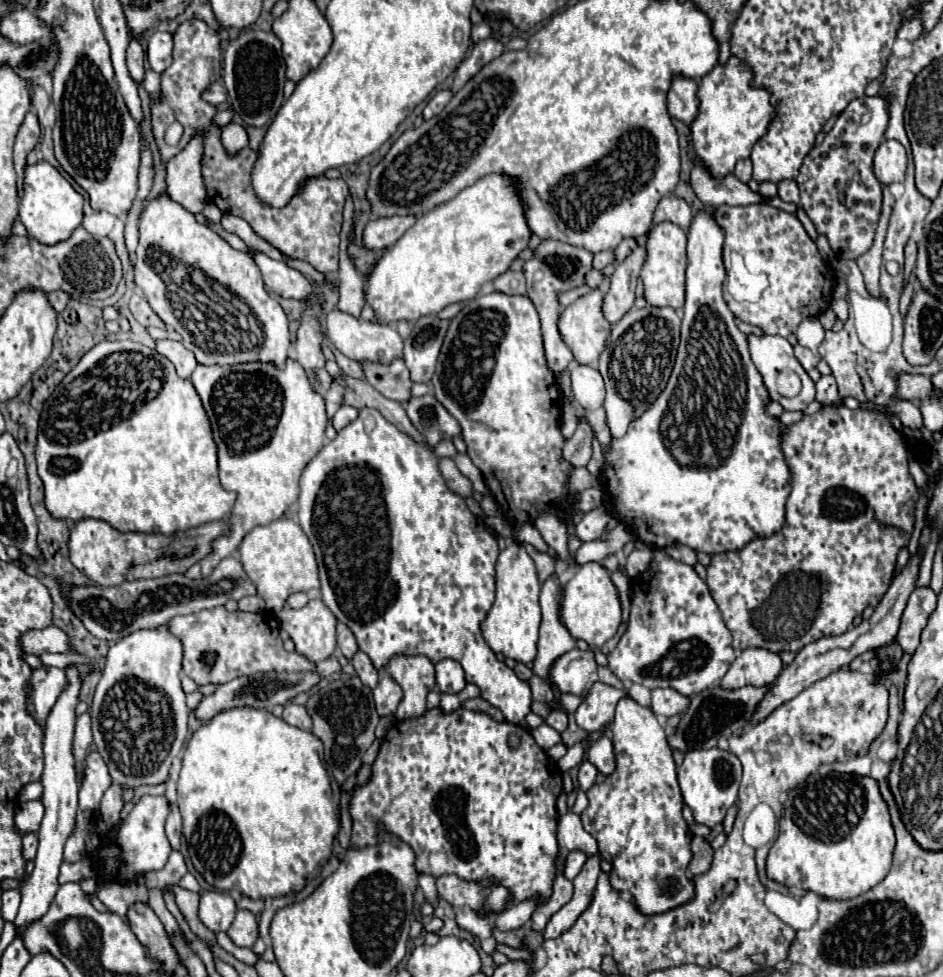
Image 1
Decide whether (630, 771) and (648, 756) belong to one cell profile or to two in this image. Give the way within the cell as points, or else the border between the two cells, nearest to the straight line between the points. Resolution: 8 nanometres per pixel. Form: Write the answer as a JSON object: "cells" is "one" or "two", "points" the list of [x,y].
{"cells":"one","points":[[634,767],[638,755],[645,750]]}

